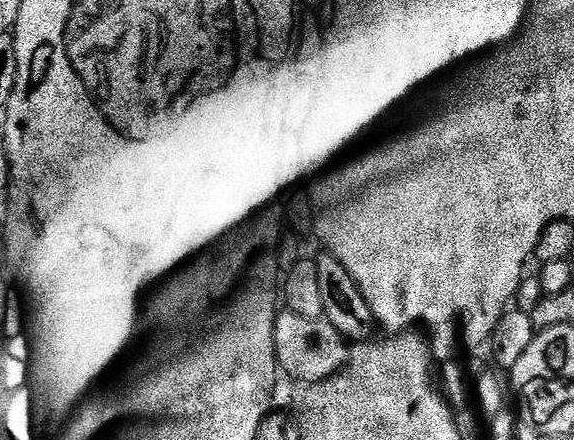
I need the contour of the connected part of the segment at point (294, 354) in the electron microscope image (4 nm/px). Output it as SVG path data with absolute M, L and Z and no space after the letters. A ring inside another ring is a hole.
M290 309L276 315L274 348L279 369L303 384L315 384L333 378L344 369L350 357L349 343L340 335L338 328L324 318L298 316Z

